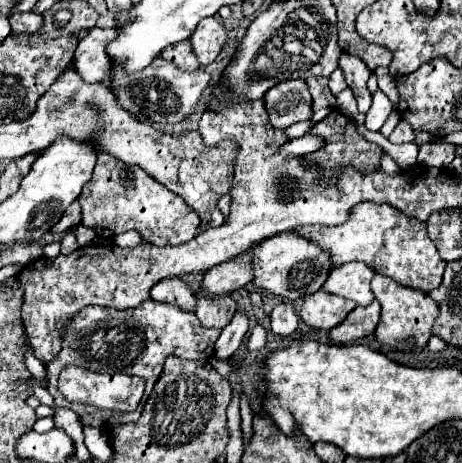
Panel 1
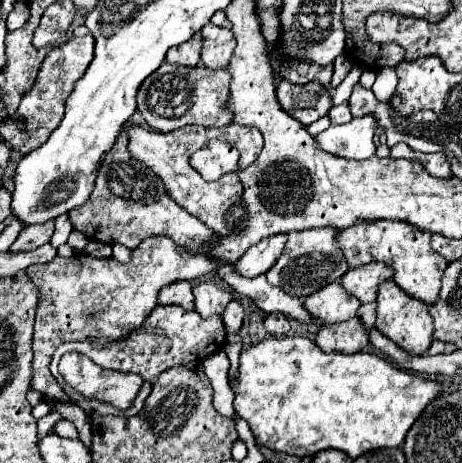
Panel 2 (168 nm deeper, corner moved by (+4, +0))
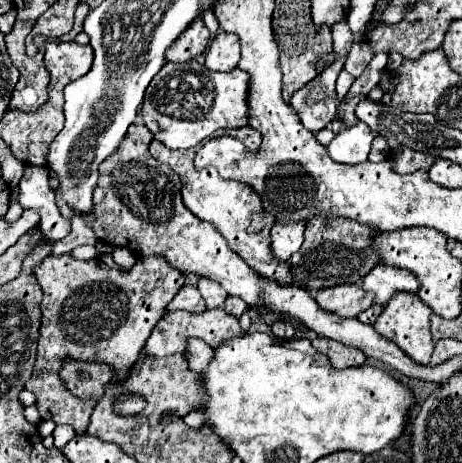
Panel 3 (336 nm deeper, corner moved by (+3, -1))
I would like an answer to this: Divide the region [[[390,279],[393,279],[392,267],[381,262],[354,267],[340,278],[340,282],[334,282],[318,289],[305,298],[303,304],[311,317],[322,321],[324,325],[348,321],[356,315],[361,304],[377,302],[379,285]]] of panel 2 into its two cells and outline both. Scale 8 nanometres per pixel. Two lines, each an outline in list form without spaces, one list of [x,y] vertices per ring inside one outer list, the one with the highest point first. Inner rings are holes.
[[[373,262],[354,267],[340,278],[340,283],[347,293],[351,293],[361,302],[377,302],[379,285],[393,279],[393,270],[389,265]]]
[[[334,282],[309,295],[303,304],[311,317],[322,321],[324,325],[330,325],[354,317],[361,302],[347,293],[340,282]]]

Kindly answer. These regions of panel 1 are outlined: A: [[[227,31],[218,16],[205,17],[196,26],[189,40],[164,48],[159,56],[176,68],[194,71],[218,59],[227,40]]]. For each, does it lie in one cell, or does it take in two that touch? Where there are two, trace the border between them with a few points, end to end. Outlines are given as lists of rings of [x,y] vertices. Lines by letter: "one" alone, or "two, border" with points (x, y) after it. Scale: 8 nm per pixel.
A: two, border (189, 40), (191, 50), (200, 66)

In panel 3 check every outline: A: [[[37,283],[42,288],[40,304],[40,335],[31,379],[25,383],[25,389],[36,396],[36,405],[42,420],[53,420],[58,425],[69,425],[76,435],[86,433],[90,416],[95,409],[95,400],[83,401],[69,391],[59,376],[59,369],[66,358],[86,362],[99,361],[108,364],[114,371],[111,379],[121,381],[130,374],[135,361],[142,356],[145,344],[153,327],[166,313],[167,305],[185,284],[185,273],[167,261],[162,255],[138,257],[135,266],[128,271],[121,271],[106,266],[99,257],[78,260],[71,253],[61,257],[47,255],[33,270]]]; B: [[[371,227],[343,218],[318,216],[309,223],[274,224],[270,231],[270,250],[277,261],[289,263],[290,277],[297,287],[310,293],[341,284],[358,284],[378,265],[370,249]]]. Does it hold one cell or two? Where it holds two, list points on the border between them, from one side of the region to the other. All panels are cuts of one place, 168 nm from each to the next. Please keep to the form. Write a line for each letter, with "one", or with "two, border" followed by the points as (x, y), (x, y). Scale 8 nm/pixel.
A: one
B: two, border (306, 223), (303, 241), (288, 261)

